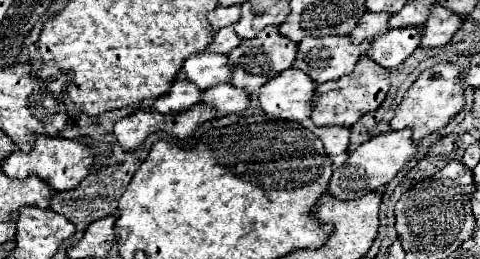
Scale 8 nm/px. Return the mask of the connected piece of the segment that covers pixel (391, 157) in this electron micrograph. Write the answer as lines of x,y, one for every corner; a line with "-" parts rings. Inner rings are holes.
402,129
402,131
390,131
372,137
370,141
362,143
356,151
350,153
346,163
338,167
332,175
332,181
328,185
328,191
338,197
338,199
358,199
360,195
366,195
370,191
376,191
384,187
388,181
392,181
398,171
418,153
418,145
412,139
412,129

